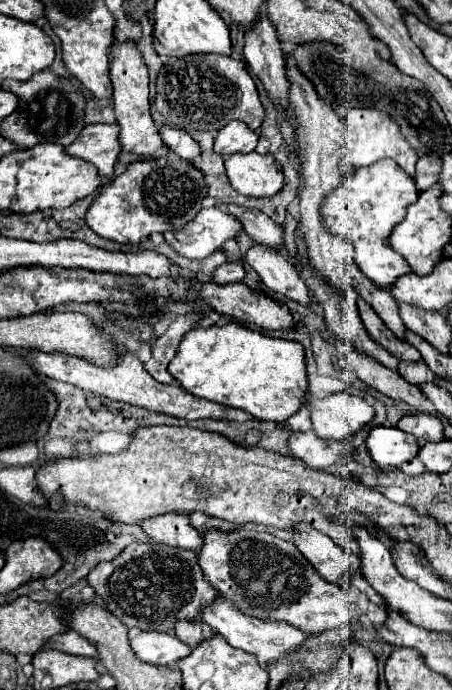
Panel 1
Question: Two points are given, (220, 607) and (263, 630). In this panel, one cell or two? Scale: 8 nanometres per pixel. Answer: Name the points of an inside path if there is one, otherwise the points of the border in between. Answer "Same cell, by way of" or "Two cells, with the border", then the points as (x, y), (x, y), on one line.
Same cell, by way of (240, 625)

